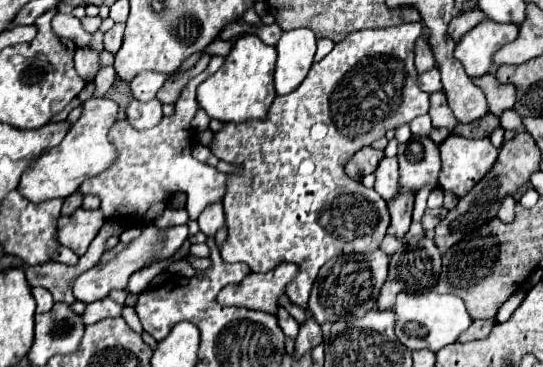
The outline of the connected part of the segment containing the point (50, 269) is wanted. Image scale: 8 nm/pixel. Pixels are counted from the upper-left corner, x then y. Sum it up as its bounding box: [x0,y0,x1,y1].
[25,262,79,304]

